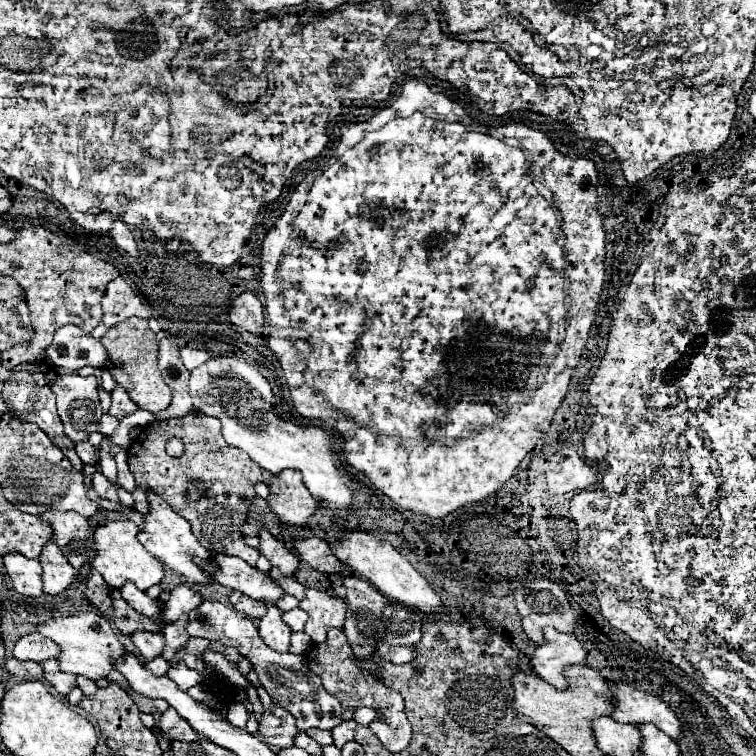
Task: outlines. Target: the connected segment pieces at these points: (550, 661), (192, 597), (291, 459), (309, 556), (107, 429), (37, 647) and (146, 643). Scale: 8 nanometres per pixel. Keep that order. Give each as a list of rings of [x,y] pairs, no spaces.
[[[553,627],[545,629],[545,637],[549,643],[537,645],[531,665],[543,681],[551,683],[557,689],[565,689],[565,667],[583,665],[587,653],[573,635],[559,633]]]
[[[179,585],[171,591],[171,599],[163,605],[161,611],[161,629],[173,621],[177,621],[181,615],[189,615],[203,599],[199,593],[189,585]]]
[[[199,367],[191,371],[189,395],[197,411],[213,415],[221,421],[221,433],[225,441],[241,451],[245,451],[259,467],[271,475],[281,473],[283,469],[297,469],[303,475],[303,483],[317,501],[325,501],[335,509],[353,509],[353,491],[343,481],[341,473],[335,467],[335,451],[331,449],[331,433],[321,427],[299,427],[289,421],[283,421],[273,413],[273,391],[265,377],[253,377],[245,383],[229,383],[223,371],[223,377],[217,375],[217,369],[209,373],[209,367]]]
[[[317,537],[311,539],[303,539],[303,541],[295,541],[295,547],[299,551],[299,557],[309,563],[313,569],[317,569],[323,575],[335,575],[341,573],[341,561],[337,561],[337,557],[333,555],[331,547]]]
[[[106,413],[101,417],[101,421],[99,421],[98,432],[102,435],[110,435],[118,428],[118,426],[119,419]]]
[[[29,633],[29,635],[21,637],[13,649],[13,657],[21,659],[21,661],[27,661],[27,659],[37,661],[37,663],[57,657],[57,653],[61,653],[61,649],[57,649],[57,645],[53,645],[53,641],[49,641],[41,633]]]
[[[141,631],[141,633],[131,633],[129,635],[135,647],[139,649],[141,657],[145,661],[155,659],[163,651],[163,633],[151,633],[151,631]]]

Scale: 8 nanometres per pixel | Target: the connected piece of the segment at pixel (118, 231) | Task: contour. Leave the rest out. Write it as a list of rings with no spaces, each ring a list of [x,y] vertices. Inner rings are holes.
[[[121,219],[113,221],[113,227],[111,227],[111,231],[109,231],[109,233],[111,233],[113,241],[115,241],[121,249],[125,249],[129,255],[137,257],[137,243],[135,243],[135,239],[133,239],[133,235],[131,235],[129,227],[127,227]]]

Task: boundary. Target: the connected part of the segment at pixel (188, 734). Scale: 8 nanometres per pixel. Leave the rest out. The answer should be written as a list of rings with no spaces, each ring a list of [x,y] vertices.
[[[167,709],[161,715],[159,729],[169,739],[179,739],[179,741],[185,741],[185,743],[193,743],[193,741],[199,741],[201,739],[201,735],[197,735],[197,731],[189,725],[189,721],[181,719],[181,715],[175,709]]]

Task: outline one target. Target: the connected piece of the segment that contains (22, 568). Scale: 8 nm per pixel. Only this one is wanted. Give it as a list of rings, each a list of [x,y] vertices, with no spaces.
[[[11,553],[3,557],[5,567],[13,567],[11,583],[17,593],[27,597],[41,597],[43,585],[41,585],[41,563],[39,559],[27,559],[21,553]]]

